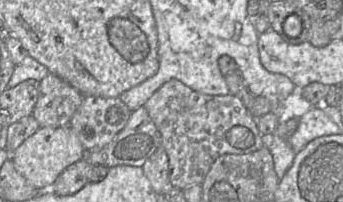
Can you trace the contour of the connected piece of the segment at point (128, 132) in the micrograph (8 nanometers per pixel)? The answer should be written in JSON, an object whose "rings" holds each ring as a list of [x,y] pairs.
{"rings":[[[140,107],[132,111],[125,127],[111,142],[99,149],[85,150],[82,160],[108,168],[119,165],[142,167],[161,146],[160,132],[146,109]]]}

